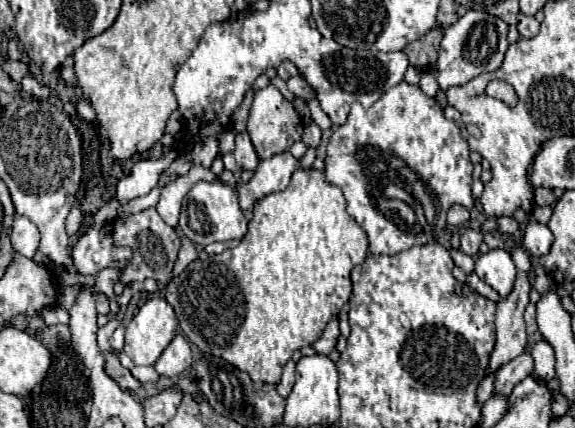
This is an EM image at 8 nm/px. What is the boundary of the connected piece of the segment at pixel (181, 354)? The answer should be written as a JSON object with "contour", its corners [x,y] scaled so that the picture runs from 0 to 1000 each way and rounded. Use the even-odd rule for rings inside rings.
{"contour":[[[308,783],[294,806],[290,815],[280,825],[277,843],[270,848],[270,862],[277,876],[287,876],[287,881],[308,881],[315,876],[322,862],[332,857],[332,811],[325,801],[325,792],[318,783]]]}

